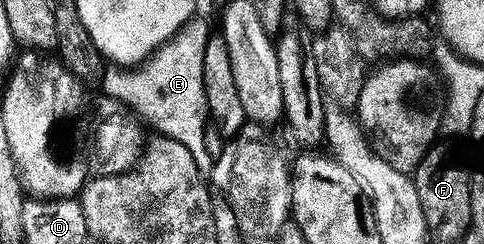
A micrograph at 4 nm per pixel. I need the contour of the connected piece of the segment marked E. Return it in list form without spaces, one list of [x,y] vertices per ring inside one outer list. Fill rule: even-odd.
[[[190,22],[181,29],[167,50],[152,53],[139,68],[119,71],[122,72],[119,75],[114,72],[115,69],[107,69],[100,86],[103,88],[103,95],[128,105],[152,130],[154,128],[158,131],[156,133],[161,137],[186,146],[194,154],[194,162],[197,163],[199,172],[206,176],[216,168],[210,154],[206,152],[205,132],[210,126],[211,112],[209,102],[206,101],[202,71],[212,30],[206,24],[196,23]],[[182,49],[184,54],[178,54]]]

